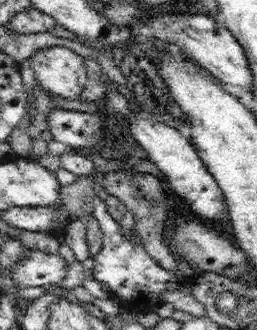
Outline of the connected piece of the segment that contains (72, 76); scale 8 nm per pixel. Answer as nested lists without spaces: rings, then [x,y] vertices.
[[[54,46],[36,49],[31,66],[38,84],[51,93],[66,99],[78,99],[86,87],[84,58],[68,47]]]

